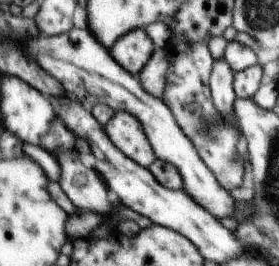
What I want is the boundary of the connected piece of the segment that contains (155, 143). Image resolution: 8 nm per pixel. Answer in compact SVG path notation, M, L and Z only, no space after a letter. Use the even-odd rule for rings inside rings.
M72 28L57 36L39 34L37 39L29 39L27 51L29 55L33 55L37 64L60 84L64 89L64 96L81 103L81 107L90 111L91 107L103 104L113 112L125 111L135 116L143 125L148 143L155 150L156 159L177 169L185 195L217 219L232 217L235 211L233 199L227 195L225 188L221 189L222 185L216 175L197 156L192 141L181 132L171 109L144 89L136 75L131 75L121 68L87 29Z

